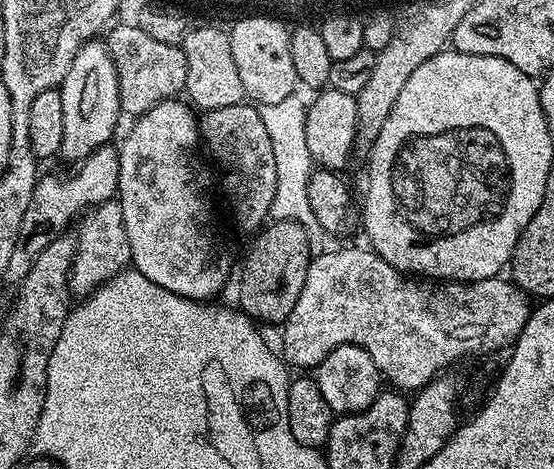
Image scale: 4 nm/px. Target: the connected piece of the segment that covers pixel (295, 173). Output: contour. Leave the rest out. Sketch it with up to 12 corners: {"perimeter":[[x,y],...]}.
{"perimeter":[[299,93],[259,107],[274,148],[278,188],[271,217],[306,228],[313,247],[326,235],[306,188],[306,148]]}

